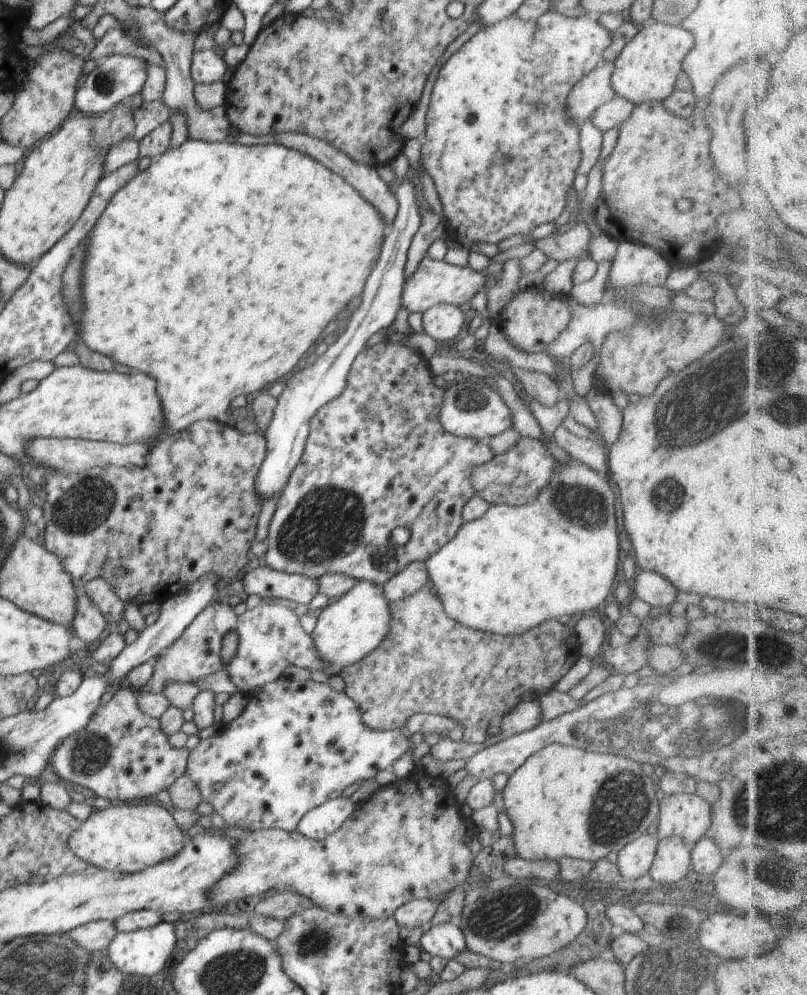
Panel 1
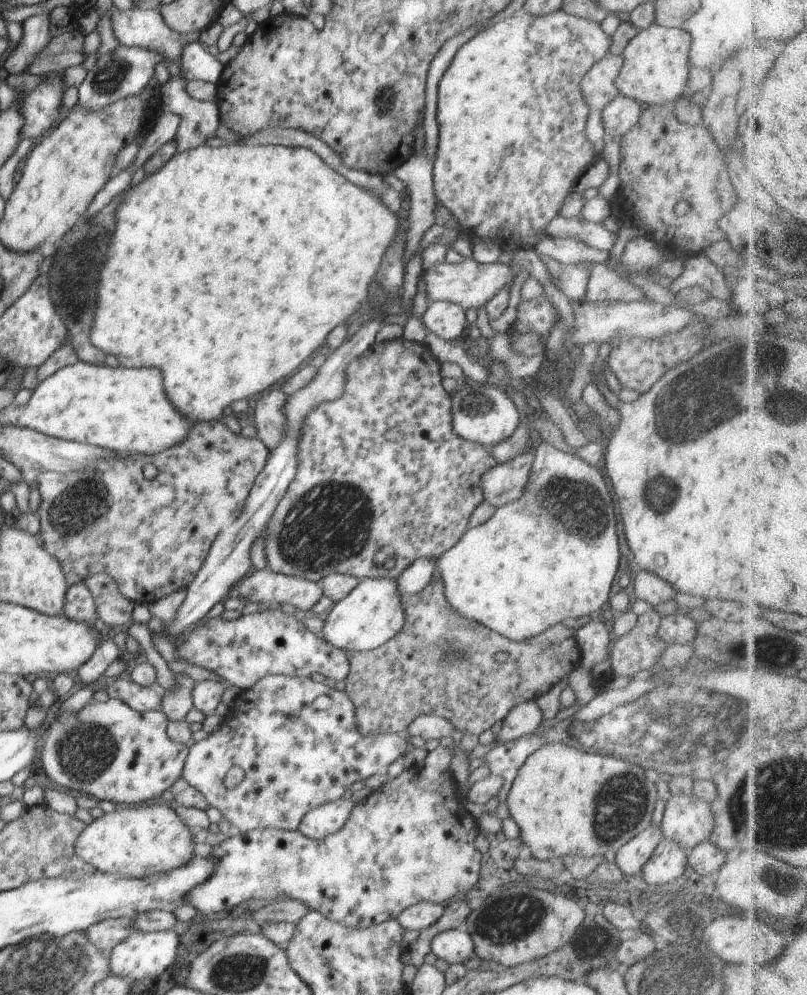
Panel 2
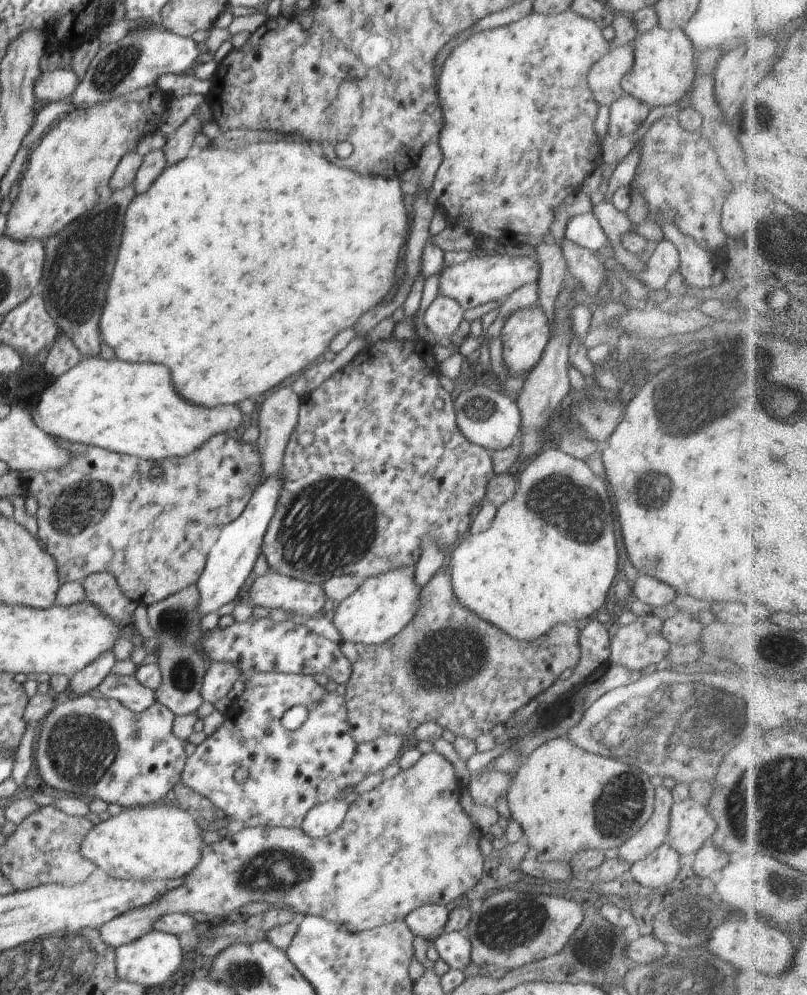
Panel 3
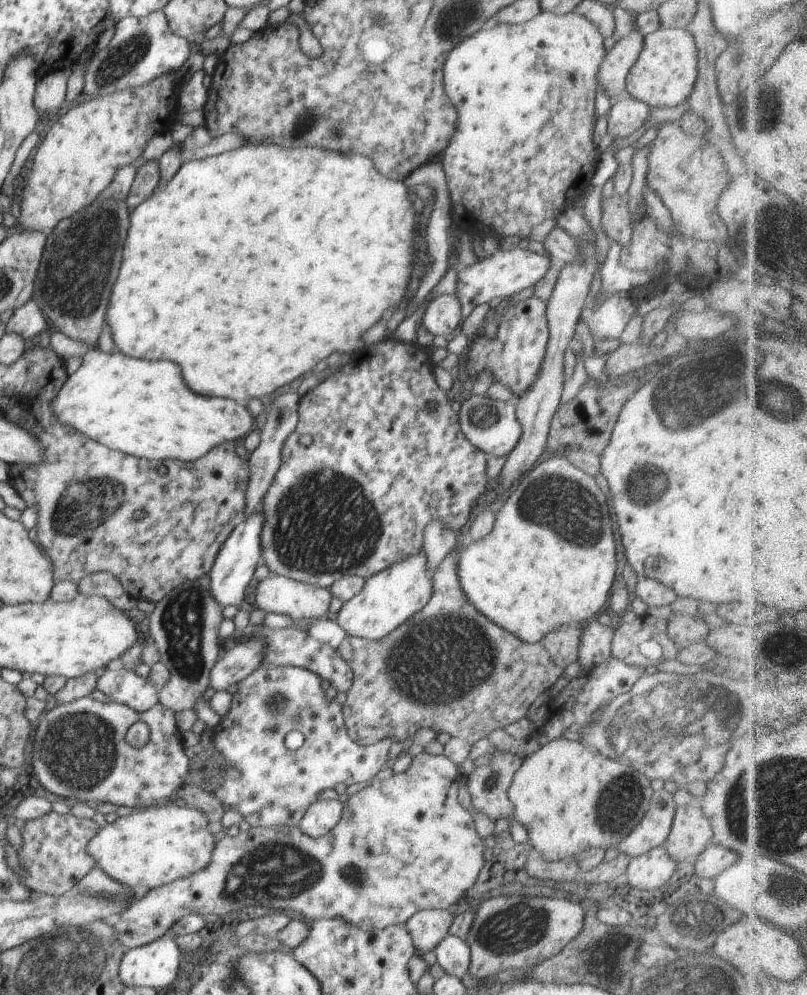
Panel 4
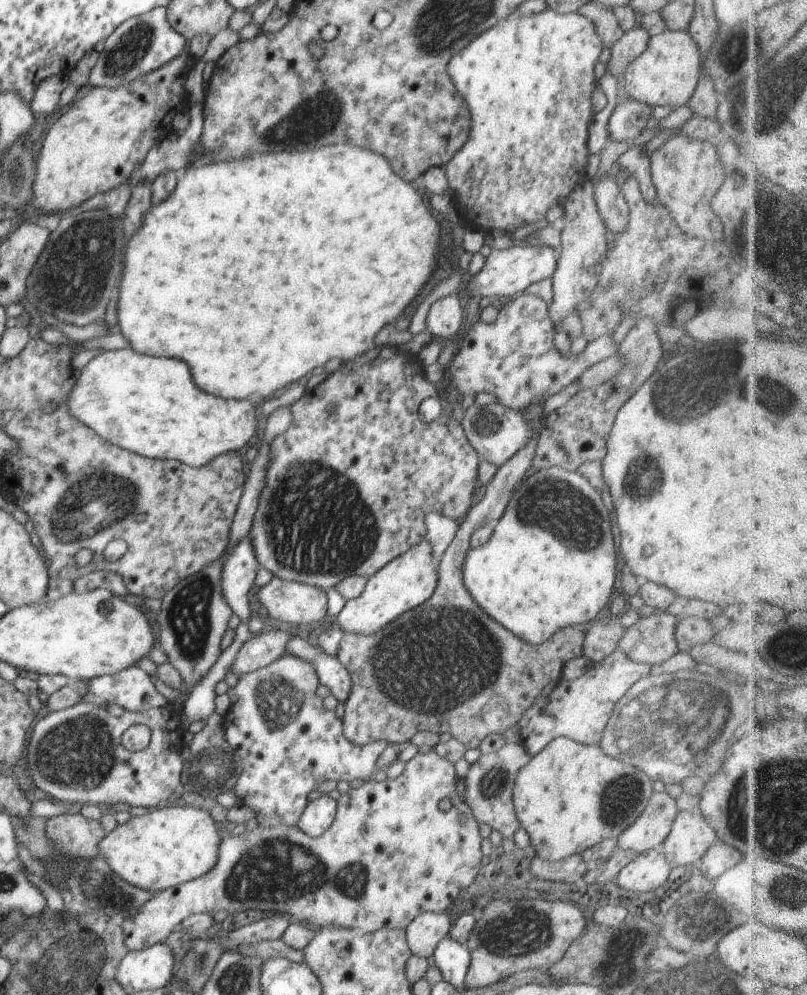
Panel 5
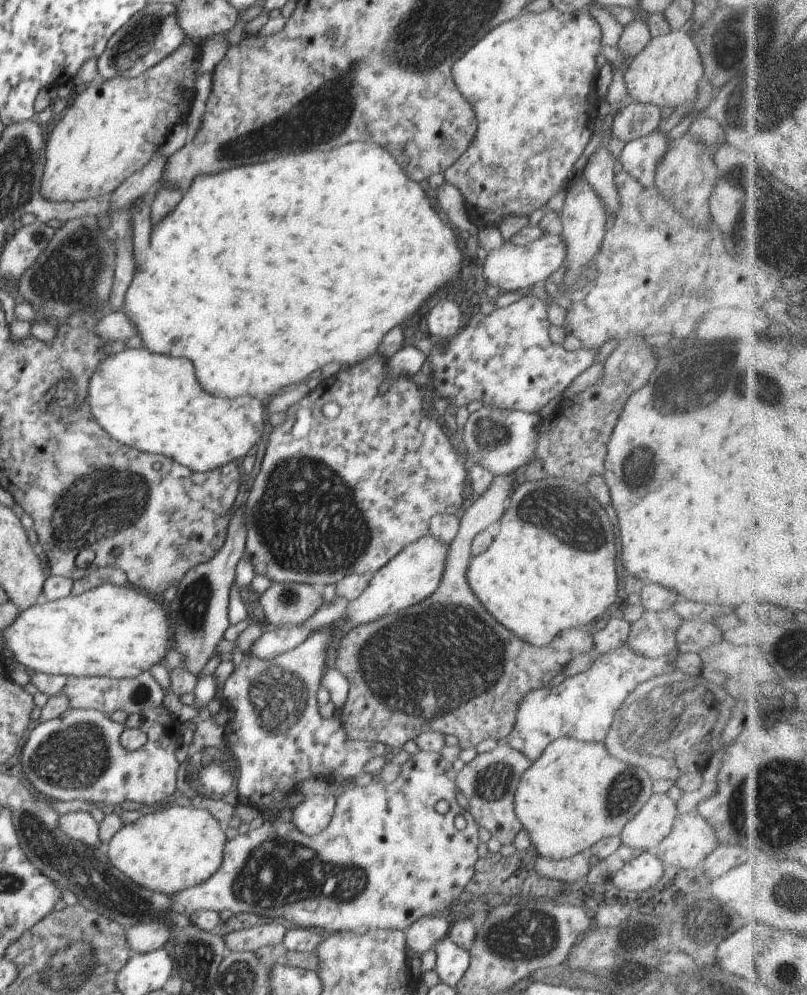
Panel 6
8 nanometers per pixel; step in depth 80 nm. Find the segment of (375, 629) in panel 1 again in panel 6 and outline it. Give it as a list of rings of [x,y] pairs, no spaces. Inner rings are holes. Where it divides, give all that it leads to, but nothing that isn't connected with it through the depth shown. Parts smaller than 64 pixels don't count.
[[[432,533],[405,546],[388,564],[370,577],[368,586],[358,598],[349,601],[342,618],[349,624],[348,628],[352,630],[354,627],[377,621],[427,599],[440,584],[449,546],[450,544],[442,542]]]

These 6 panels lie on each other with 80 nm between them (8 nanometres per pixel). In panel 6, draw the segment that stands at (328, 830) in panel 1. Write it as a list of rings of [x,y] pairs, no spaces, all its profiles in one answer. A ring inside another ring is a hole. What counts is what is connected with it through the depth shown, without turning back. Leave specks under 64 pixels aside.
[[[331,793],[306,796],[292,811],[292,824],[306,836],[320,834],[331,821],[336,808],[336,795]]]

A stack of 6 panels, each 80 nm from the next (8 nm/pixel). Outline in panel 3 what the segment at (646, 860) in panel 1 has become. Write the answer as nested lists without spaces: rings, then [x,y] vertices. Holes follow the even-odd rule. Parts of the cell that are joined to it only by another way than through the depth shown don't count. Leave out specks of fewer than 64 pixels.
[[[663,785],[655,788],[654,812],[650,820],[618,848],[620,860],[626,860],[630,866],[634,866],[666,841],[673,802],[670,790]]]

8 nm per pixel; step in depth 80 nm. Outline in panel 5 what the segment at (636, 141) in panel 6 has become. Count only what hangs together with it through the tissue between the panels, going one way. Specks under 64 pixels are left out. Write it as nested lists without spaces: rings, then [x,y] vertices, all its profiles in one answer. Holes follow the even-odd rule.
[[[644,145],[633,146],[619,156],[620,165],[636,178],[647,202],[658,202],[657,190],[651,179],[651,156],[644,153]]]

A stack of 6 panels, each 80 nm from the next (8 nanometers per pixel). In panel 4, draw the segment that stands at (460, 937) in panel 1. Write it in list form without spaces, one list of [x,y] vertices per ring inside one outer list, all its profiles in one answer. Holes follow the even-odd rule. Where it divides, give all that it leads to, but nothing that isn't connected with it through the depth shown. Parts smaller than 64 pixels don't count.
[[[448,934],[433,952],[436,953],[437,963],[446,974],[462,979],[469,972],[471,953],[462,938]]]

